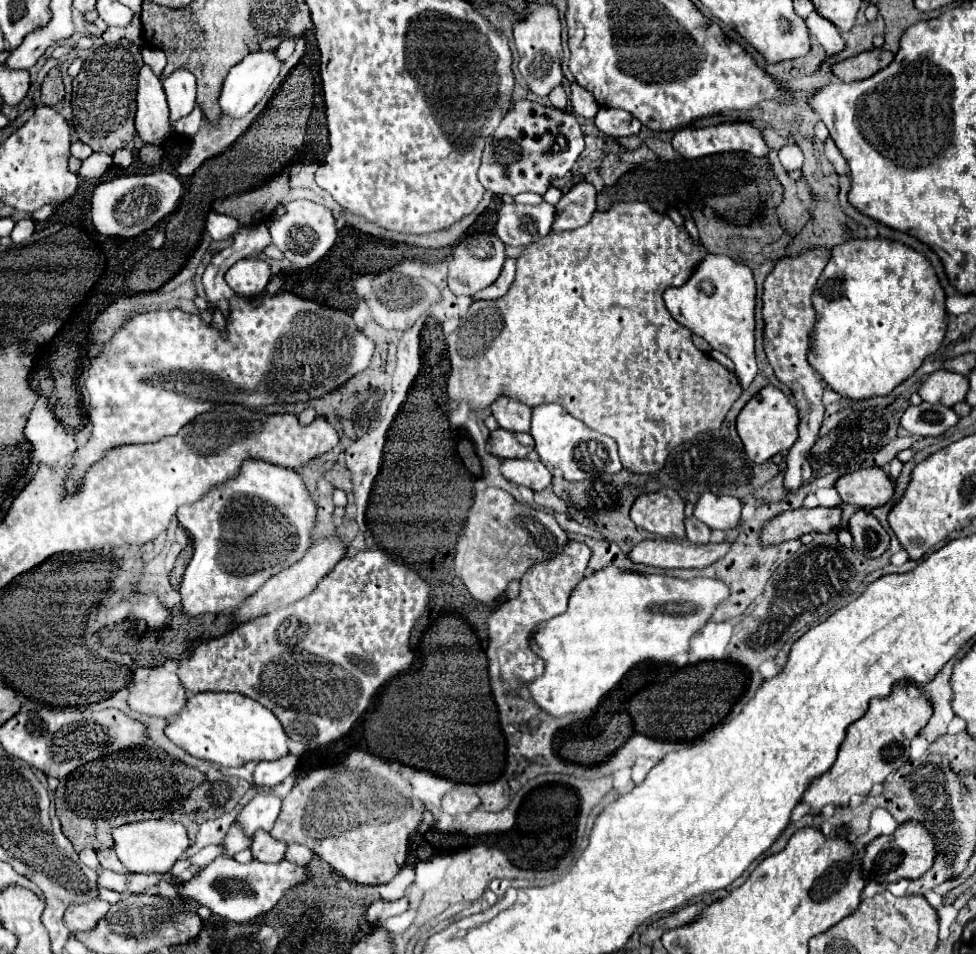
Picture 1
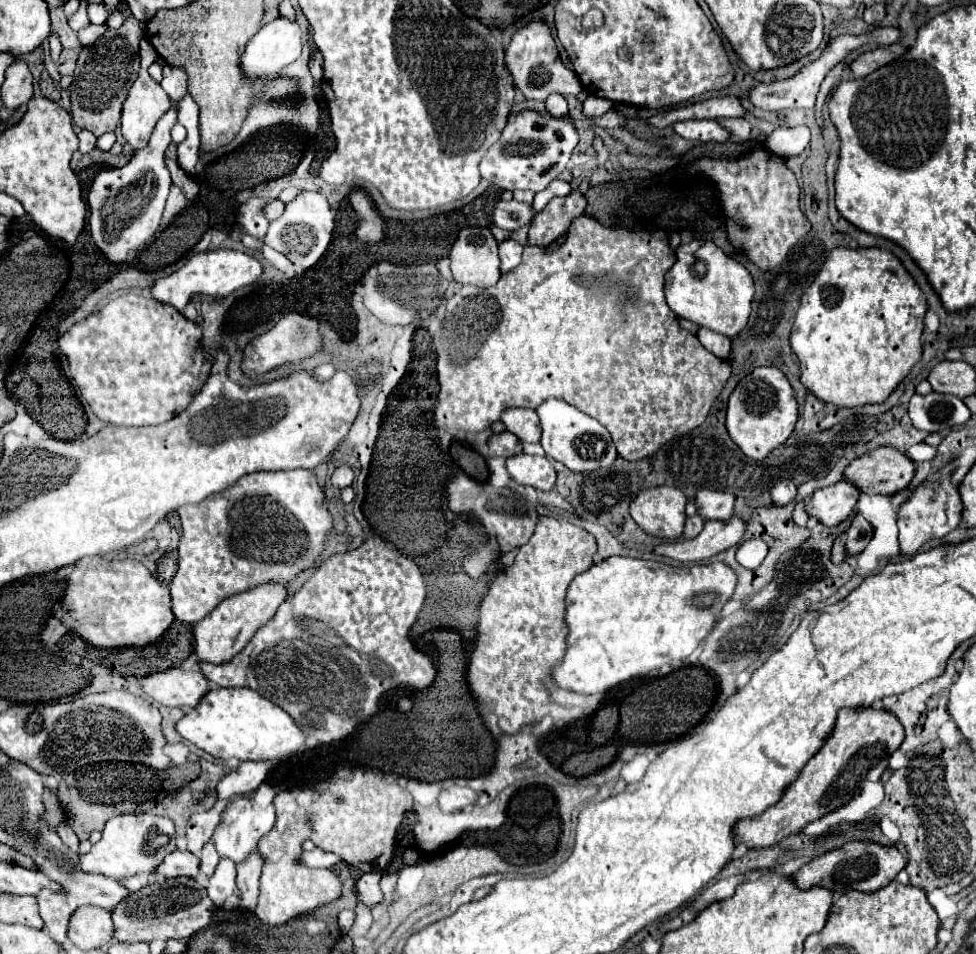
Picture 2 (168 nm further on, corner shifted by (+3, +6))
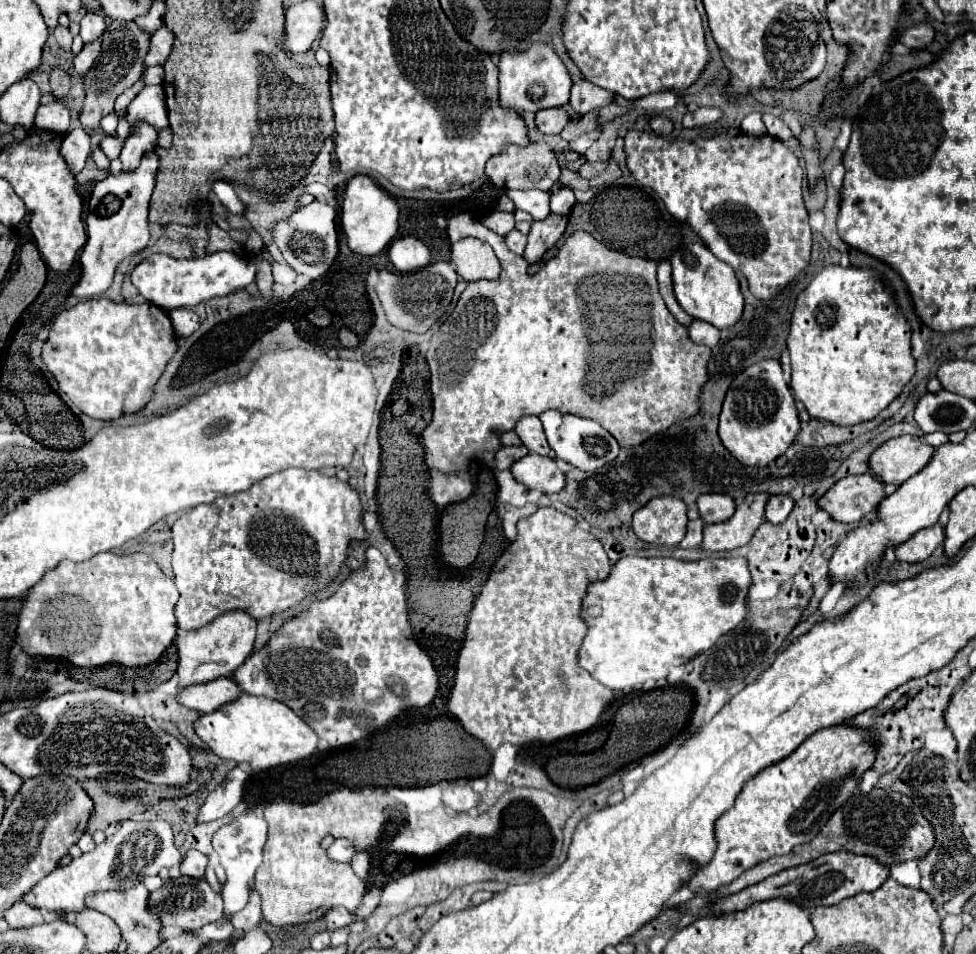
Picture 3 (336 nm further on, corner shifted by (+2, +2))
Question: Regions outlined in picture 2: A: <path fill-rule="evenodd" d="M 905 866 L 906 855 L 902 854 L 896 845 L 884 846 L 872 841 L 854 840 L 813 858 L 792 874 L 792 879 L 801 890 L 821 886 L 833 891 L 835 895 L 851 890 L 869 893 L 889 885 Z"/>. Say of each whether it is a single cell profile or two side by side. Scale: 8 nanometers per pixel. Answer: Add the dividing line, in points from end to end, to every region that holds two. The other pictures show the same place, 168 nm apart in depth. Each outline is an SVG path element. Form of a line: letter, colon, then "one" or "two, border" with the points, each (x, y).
A: one

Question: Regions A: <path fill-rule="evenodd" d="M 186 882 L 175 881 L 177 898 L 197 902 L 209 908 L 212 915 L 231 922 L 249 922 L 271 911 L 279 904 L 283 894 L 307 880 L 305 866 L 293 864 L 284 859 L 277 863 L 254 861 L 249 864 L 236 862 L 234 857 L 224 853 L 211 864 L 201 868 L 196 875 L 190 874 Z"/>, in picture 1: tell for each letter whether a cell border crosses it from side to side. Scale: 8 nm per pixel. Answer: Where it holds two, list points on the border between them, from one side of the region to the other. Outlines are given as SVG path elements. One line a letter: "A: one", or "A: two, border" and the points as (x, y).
A: one

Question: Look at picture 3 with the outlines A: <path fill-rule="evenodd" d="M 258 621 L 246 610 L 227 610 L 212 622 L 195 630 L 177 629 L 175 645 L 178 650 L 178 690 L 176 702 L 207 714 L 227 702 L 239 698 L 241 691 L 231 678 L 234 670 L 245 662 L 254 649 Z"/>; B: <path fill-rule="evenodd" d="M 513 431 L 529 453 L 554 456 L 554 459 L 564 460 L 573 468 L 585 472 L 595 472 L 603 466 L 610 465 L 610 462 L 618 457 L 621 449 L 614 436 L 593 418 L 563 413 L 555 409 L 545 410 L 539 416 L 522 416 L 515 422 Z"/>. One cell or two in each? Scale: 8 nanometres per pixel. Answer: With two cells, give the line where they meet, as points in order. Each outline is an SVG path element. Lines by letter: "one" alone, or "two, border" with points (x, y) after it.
A: two, border (230, 677), (221, 676), (209, 681), (186, 685), (178, 689)
B: two, border (539, 416), (545, 440), (553, 455)

